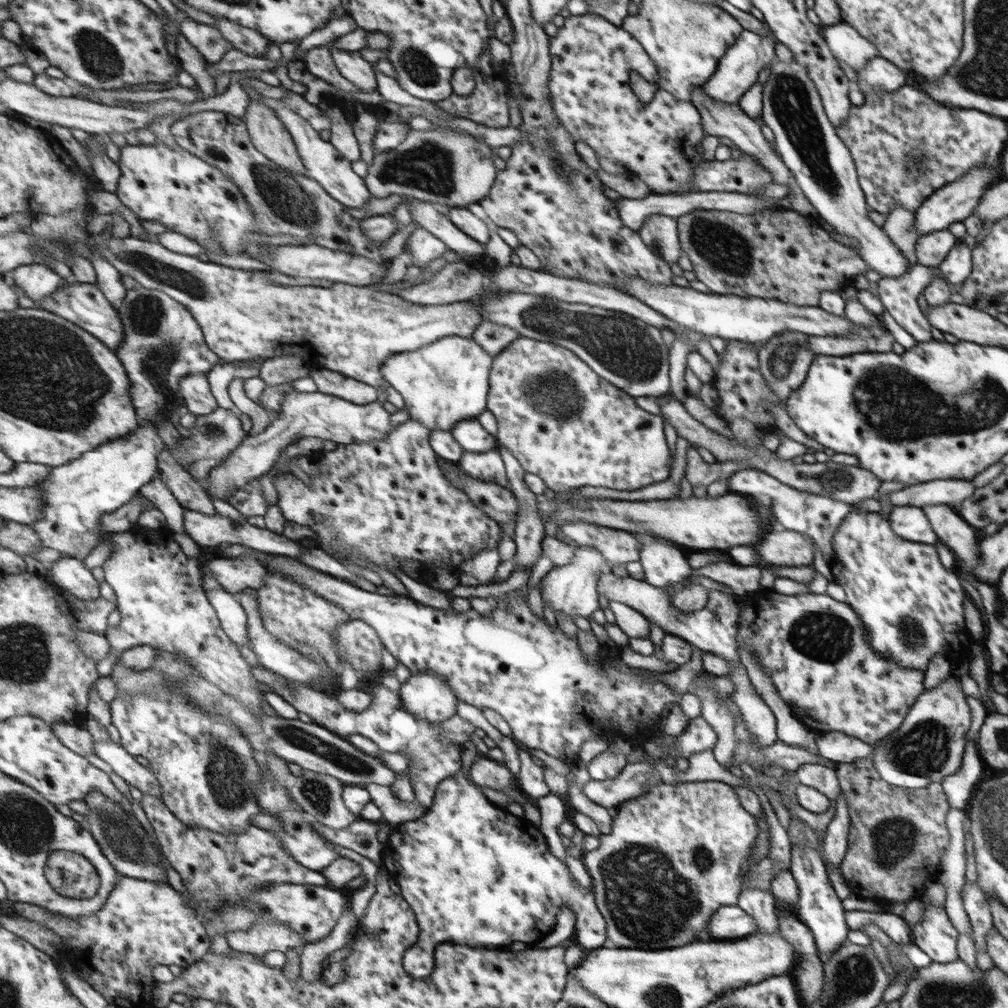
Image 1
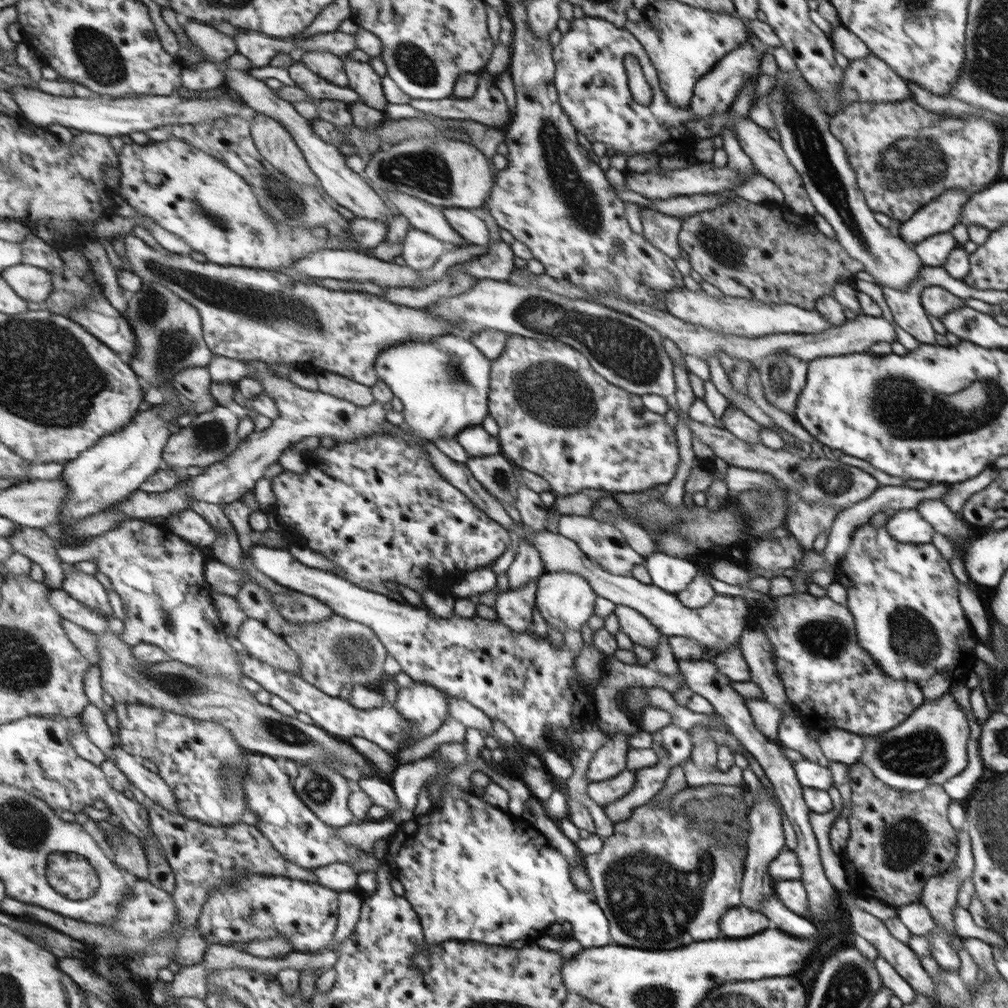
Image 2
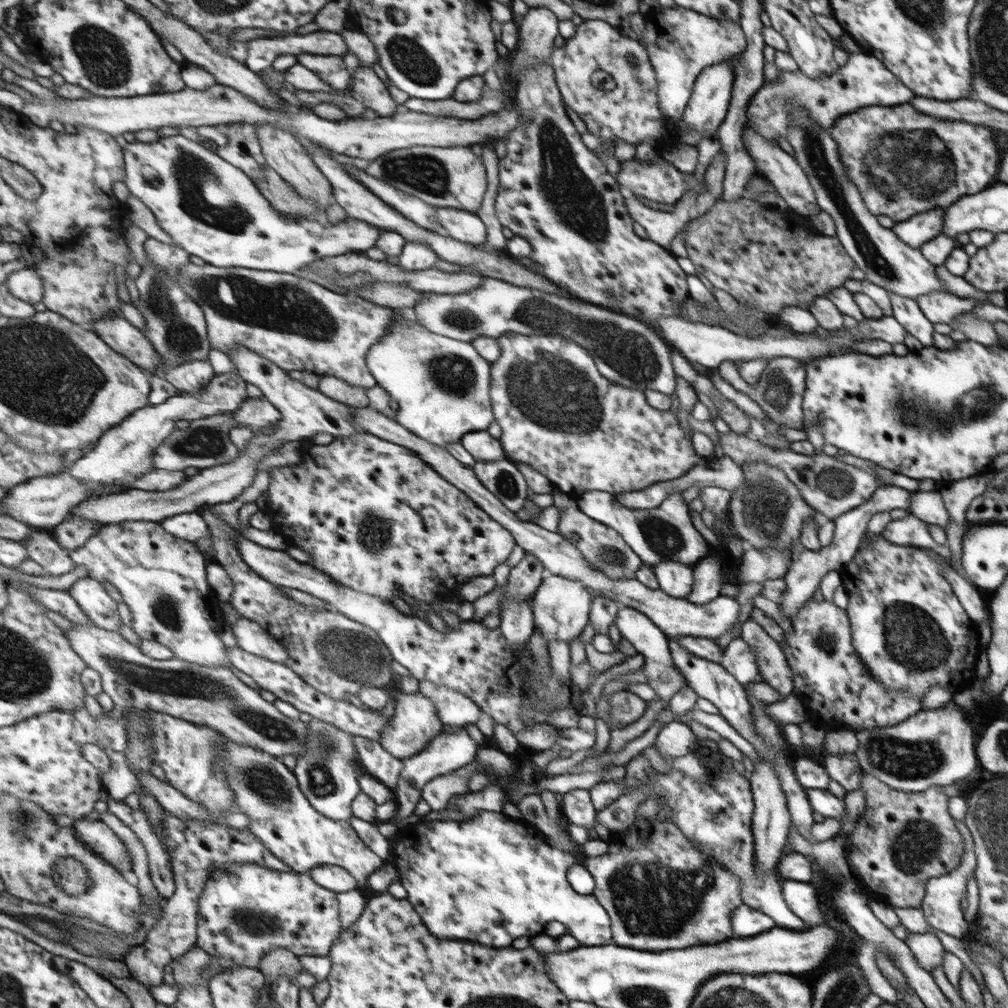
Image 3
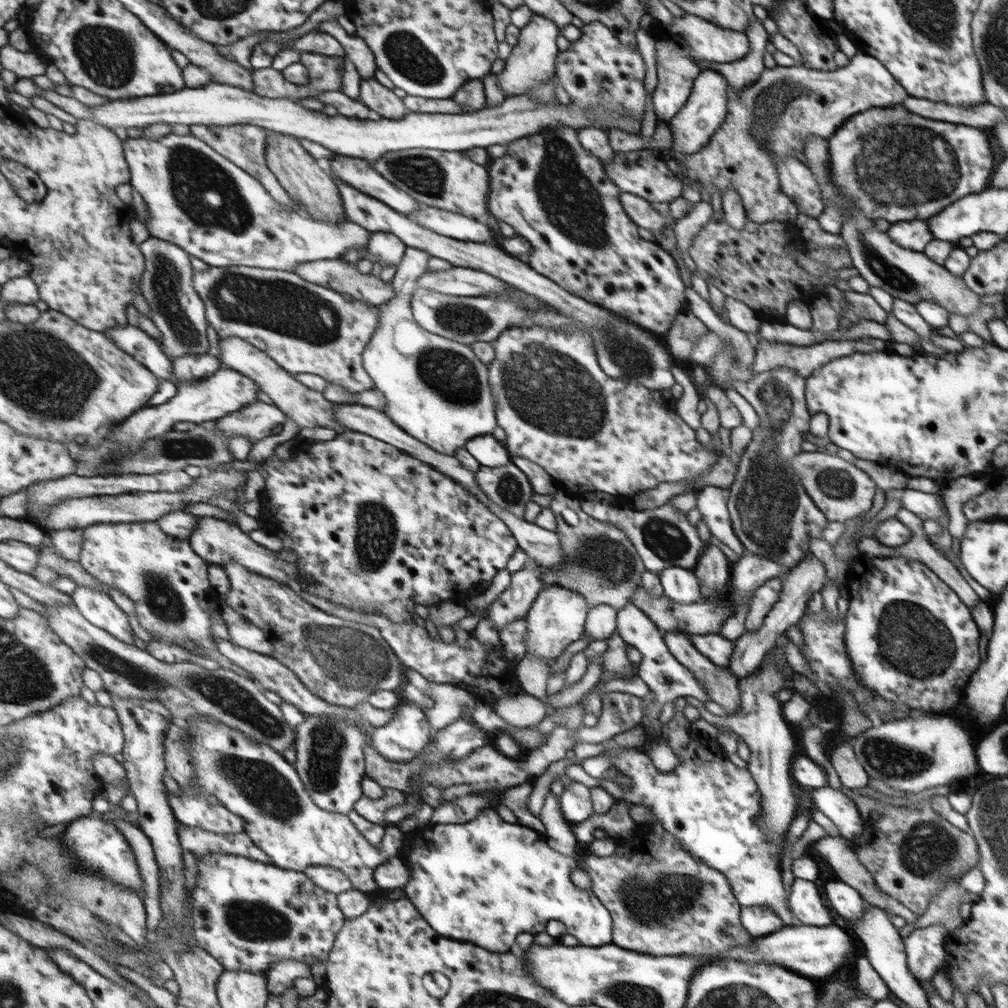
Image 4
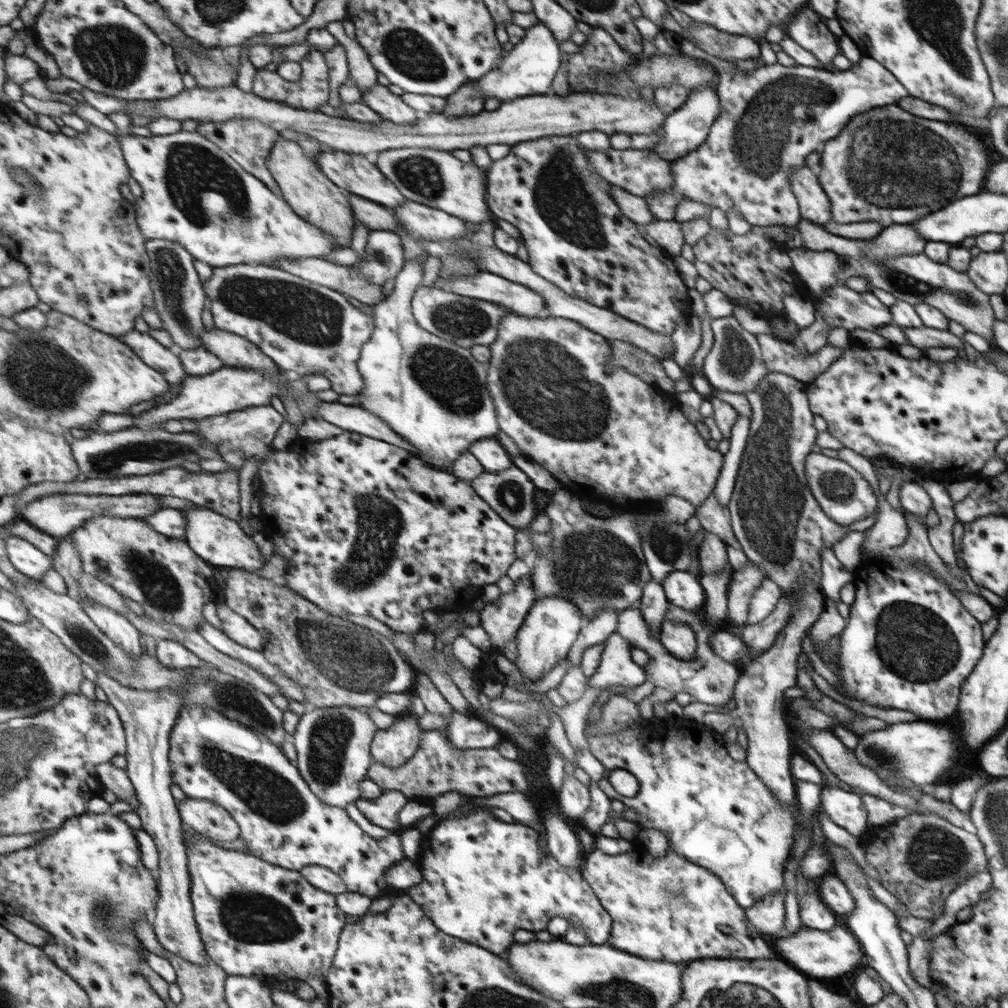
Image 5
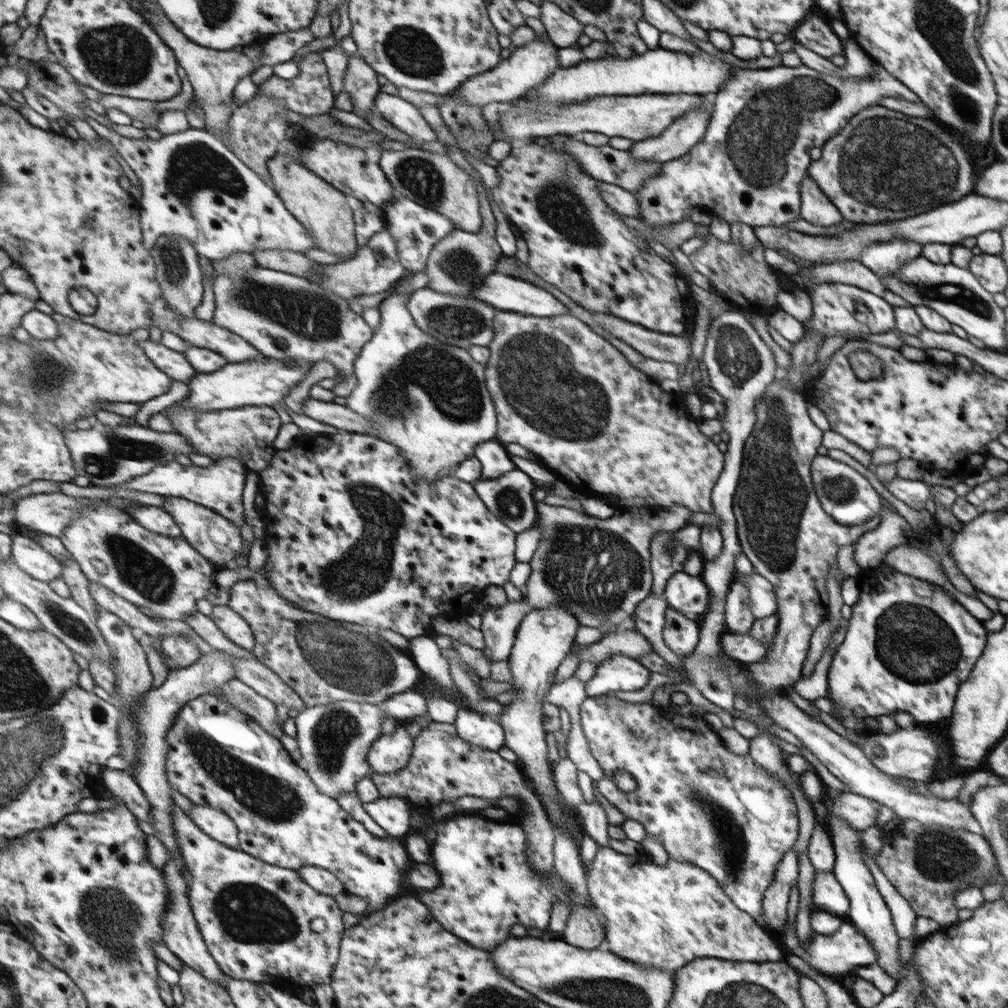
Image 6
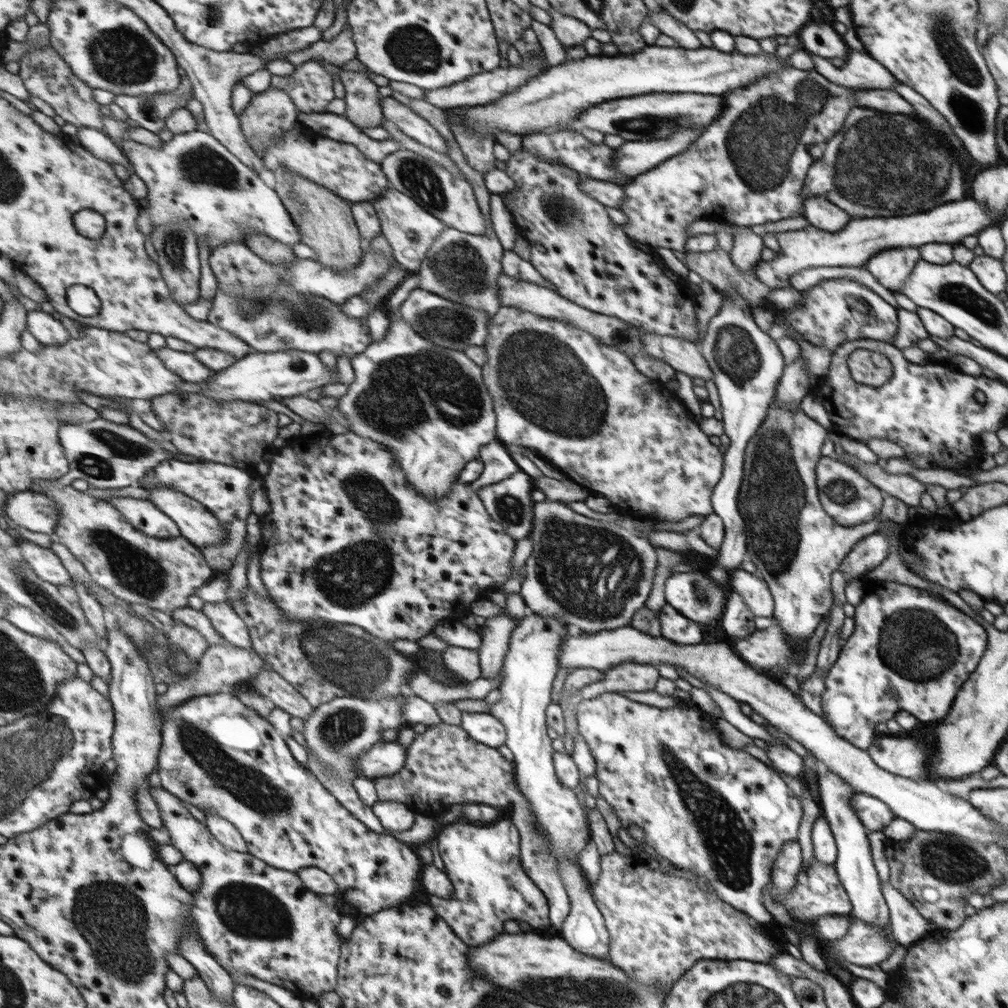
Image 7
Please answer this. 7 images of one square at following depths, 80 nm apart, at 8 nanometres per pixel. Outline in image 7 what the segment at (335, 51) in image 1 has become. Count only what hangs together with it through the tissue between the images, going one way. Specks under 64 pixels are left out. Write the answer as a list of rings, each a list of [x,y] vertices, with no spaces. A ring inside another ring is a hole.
[[[392,96],[381,100],[382,110],[386,116],[385,121],[393,121],[399,128],[417,140],[421,144],[436,150],[438,153],[446,153],[449,150],[449,143],[445,137],[435,130],[435,127],[417,114],[410,106],[395,100]]]

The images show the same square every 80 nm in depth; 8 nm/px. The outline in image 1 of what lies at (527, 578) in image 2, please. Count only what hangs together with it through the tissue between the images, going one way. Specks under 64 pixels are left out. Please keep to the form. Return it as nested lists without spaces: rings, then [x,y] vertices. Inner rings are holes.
[[[498,444],[498,451],[504,459],[507,474],[510,478],[511,489],[521,501],[518,514],[515,538],[517,547],[517,565],[515,570],[531,569],[541,558],[543,551],[542,541],[545,536],[545,523],[539,508],[537,508],[537,494],[529,489],[523,469],[519,460],[507,450],[507,446]]]

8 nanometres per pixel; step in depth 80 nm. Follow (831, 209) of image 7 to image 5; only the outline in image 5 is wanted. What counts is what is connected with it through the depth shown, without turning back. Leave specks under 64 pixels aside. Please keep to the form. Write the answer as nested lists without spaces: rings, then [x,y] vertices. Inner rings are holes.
[[[804,165],[796,168],[789,176],[792,193],[799,203],[800,218],[819,226],[829,223],[832,218],[830,202],[815,173]]]

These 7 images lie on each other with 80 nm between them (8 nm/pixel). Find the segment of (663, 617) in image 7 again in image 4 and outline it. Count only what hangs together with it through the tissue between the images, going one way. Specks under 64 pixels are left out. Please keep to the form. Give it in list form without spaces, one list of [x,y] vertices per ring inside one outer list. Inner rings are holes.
[[[672,630],[662,632],[662,639],[668,653],[693,673],[708,694],[707,700],[721,706],[726,715],[739,710],[741,698],[737,688],[738,679],[727,669],[714,665],[705,658],[690,641],[690,634]]]

